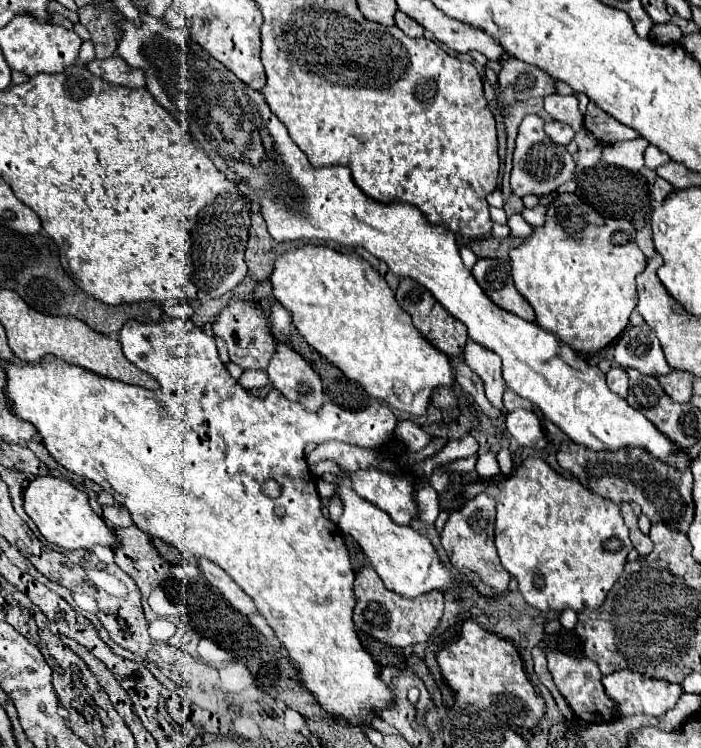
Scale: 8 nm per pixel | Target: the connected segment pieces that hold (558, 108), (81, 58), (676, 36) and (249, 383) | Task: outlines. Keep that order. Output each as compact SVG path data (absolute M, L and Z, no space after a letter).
M552 95L552 99L544 101L544 109L550 113L552 119L570 125L574 131L582 129L582 115L578 109L576 95L568 95L568 97Z
M84 41L82 43L82 49L80 49L80 53L78 53L78 63L80 65L86 65L86 63L90 63L94 59L94 43L92 41Z
M664 23L664 25L654 25L650 31L650 37L658 43L678 43L682 39L680 27L674 23Z
M248 369L248 371L244 371L240 375L240 383L246 389L260 389L260 387L268 385L268 375L266 375L266 371L252 371L252 369Z

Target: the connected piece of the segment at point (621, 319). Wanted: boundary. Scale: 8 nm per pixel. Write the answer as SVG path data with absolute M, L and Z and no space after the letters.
M576 193L556 195L546 209L544 225L532 227L532 235L510 251L514 285L534 307L536 321L542 329L554 333L574 351L602 351L626 329L636 307L636 275L646 267L646 255L636 243L636 229L626 219L604 217Z

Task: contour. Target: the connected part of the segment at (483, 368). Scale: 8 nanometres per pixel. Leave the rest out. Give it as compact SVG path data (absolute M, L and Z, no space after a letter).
M468 339L462 357L464 357L464 363L484 381L484 391L486 391L488 401L502 413L502 417L506 417L508 411L502 403L506 383L502 381L500 357L494 351L488 351L486 347L474 343L472 339Z

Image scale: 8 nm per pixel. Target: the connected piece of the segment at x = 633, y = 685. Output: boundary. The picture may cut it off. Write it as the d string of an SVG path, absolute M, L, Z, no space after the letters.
M630 669L614 671L606 675L602 683L606 693L618 703L622 717L630 717L634 713L660 717L672 709L682 695L680 685L674 685L666 679L634 673Z

